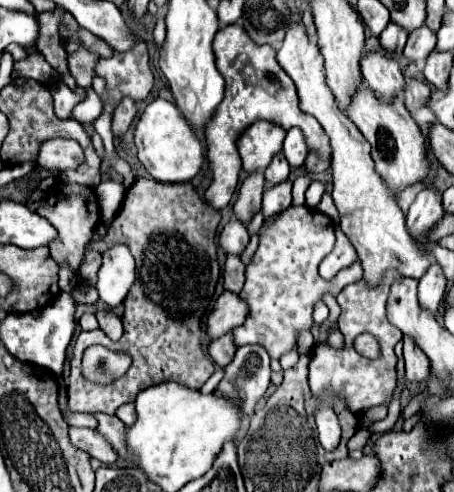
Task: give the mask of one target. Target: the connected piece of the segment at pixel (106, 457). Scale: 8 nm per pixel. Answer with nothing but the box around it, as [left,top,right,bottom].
[70,427,118,465]

